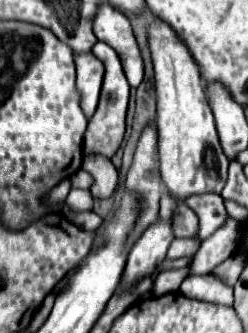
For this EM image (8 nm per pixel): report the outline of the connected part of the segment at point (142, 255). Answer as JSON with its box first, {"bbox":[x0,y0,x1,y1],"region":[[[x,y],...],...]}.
{"bbox":[122,218,172,286],"region":[[[158,218],[154,224],[150,224],[128,252],[122,284],[130,286],[134,280],[152,274],[156,270],[156,264],[160,264],[160,260],[166,258],[172,240],[172,220]]]}

